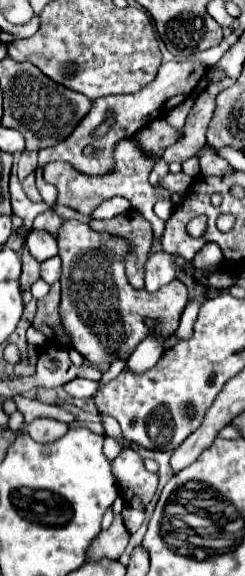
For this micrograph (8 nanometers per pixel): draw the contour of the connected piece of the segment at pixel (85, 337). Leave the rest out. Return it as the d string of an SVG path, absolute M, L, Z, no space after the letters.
M66 220L58 234L60 260L62 260L62 302L60 302L60 322L70 338L70 346L78 350L90 364L110 366L116 360L128 360L134 348L150 334L156 334L160 342L170 338L178 324L182 310L188 302L188 288L180 280L172 280L168 286L162 286L156 294L148 290L136 290L128 284L124 276L124 258L120 256L120 238L110 234L98 234L88 228L88 224Z

